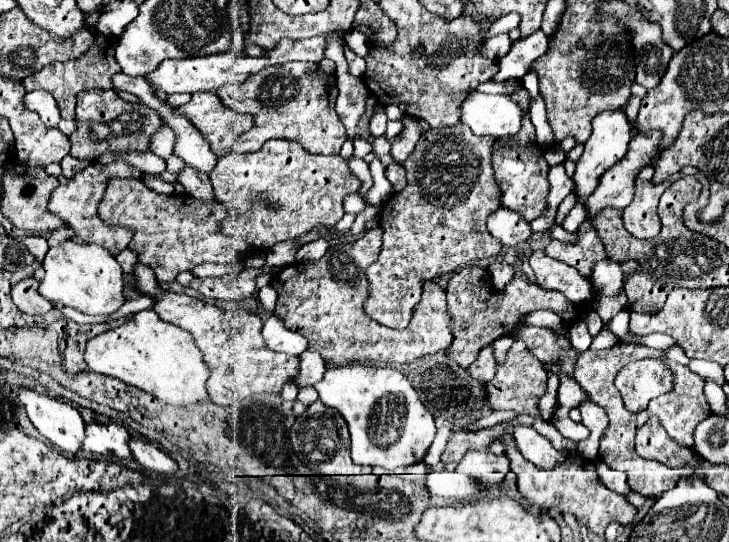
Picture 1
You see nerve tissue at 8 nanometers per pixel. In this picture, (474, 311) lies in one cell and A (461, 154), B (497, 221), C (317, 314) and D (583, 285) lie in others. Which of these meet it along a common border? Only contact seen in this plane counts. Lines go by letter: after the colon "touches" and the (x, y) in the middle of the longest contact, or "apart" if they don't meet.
A: touches (462, 266)
B: apart
C: touches (450, 319)
D: touches (560, 292)

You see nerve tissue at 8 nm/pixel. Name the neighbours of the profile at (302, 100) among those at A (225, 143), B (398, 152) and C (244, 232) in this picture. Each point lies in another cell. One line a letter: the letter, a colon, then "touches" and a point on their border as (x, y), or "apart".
A: touches (237, 111)
B: apart
C: touches (288, 140)

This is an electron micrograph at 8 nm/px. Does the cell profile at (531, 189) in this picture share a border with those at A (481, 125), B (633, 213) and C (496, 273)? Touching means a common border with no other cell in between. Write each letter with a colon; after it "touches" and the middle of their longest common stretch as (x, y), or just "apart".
A: touches (517, 132)
B: apart
C: apart

